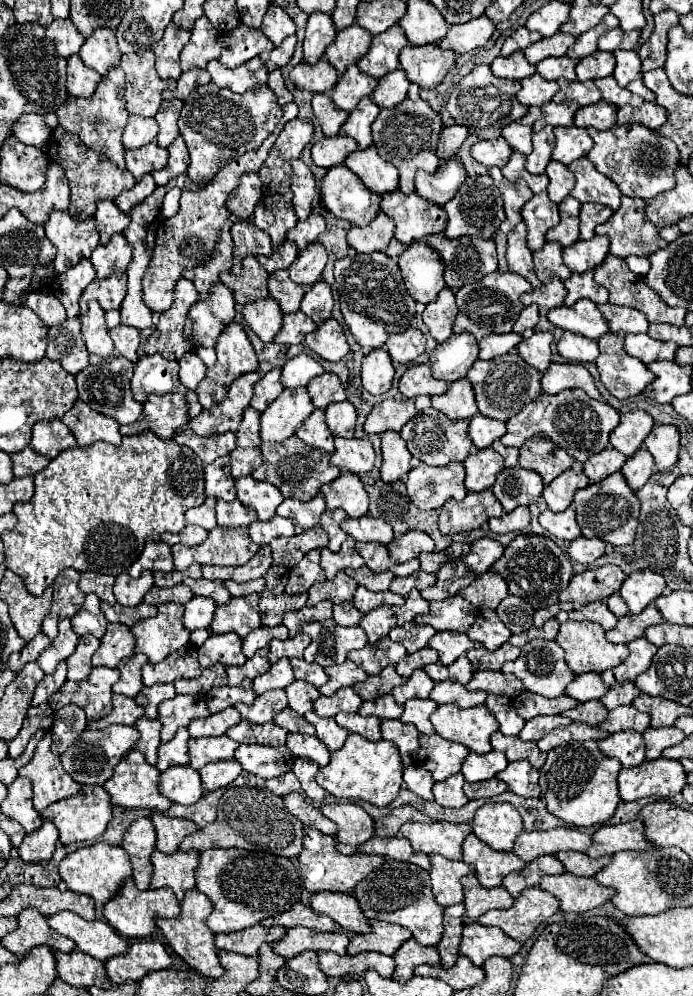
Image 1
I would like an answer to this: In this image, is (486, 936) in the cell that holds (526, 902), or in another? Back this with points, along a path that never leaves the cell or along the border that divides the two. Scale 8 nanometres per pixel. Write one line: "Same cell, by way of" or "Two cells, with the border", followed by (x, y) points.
Two cells, with the border (479, 922), (481, 925), (498, 927), (509, 937), (523, 944)

